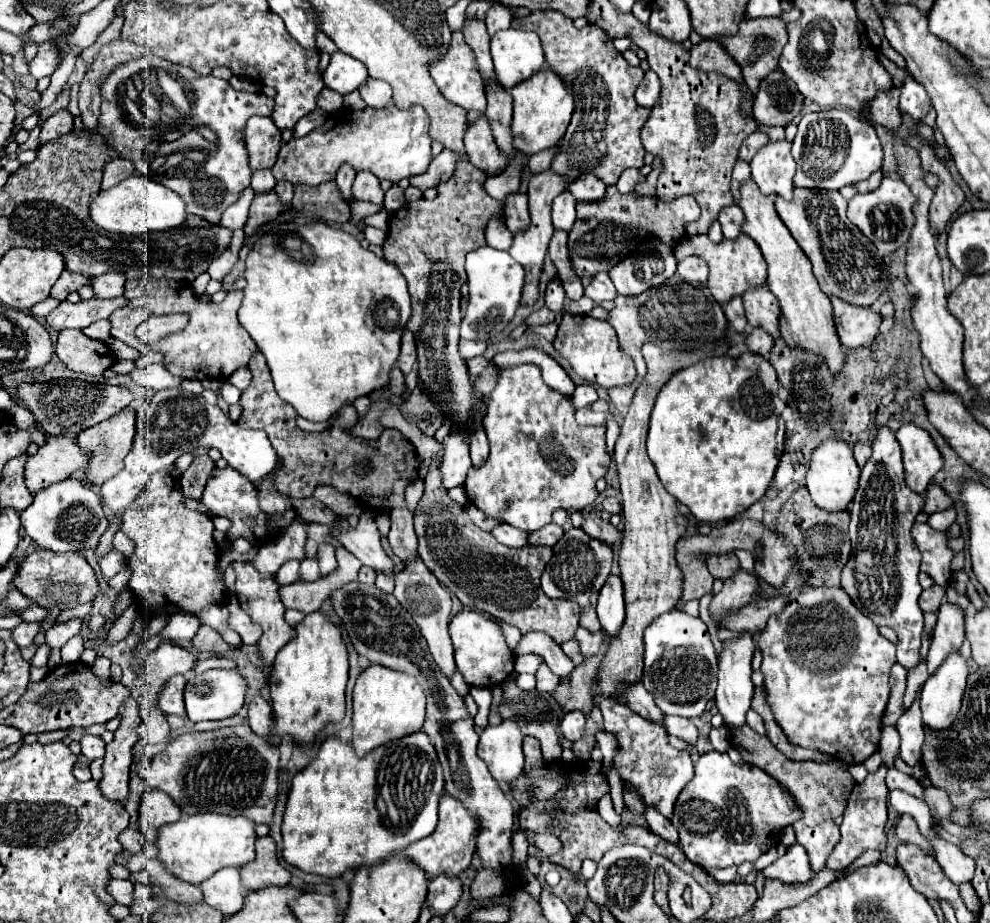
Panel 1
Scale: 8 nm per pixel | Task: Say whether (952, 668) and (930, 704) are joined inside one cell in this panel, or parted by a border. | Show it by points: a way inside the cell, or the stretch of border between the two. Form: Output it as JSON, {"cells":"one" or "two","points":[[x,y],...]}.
{"cells":"one","points":[[941,687]]}

